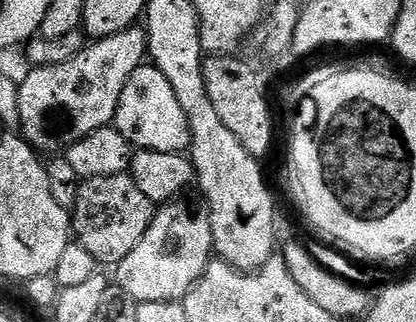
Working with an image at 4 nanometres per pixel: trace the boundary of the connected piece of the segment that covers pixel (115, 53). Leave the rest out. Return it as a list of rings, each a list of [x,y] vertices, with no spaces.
[[[143,28],[118,30],[108,38],[100,38],[84,45],[83,51],[73,60],[65,60],[65,64],[34,67],[24,82],[18,83],[19,120],[18,133],[23,141],[28,142],[40,155],[55,156],[66,151],[68,146],[79,142],[85,136],[97,132],[103,126],[111,126],[115,120],[117,104],[121,100],[121,92],[125,92],[125,84],[129,76],[141,65],[144,65],[147,53],[147,31]]]

